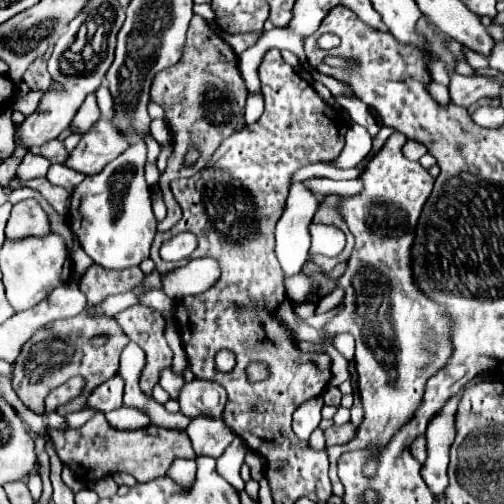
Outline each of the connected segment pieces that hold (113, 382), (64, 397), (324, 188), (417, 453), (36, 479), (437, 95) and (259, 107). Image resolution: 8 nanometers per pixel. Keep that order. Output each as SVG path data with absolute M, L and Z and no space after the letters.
M120 375L108 379L108 383L102 383L92 391L92 395L86 401L86 409L94 409L98 413L108 413L122 405L122 391L124 381Z
M79 376L72 377L70 381L66 381L64 385L56 387L50 391L50 395L46 397L46 411L54 411L58 405L74 399L84 387L84 379L80 379Z
M306 179L304 187L314 193L318 199L324 195L354 195L360 193L362 185L354 181L332 181L332 179Z
M420 435L416 441L412 441L412 455L418 459L418 463L426 461L426 437Z
M35 470L29 480L28 480L28 487L30 493L32 494L35 500L39 500L42 494L42 480L40 480L40 474L38 470Z
M430 81L426 89L428 89L428 93L432 95L432 99L434 99L434 101L438 101L440 105L450 103L450 95L448 95L448 87L446 87L446 85L440 85L440 83Z
M248 95L246 117L244 117L246 119L246 125L258 121L260 115L262 115L262 111L264 111L264 99L262 99L262 95Z

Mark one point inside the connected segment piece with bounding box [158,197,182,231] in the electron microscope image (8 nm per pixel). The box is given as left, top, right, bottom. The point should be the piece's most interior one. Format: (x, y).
(174, 215)

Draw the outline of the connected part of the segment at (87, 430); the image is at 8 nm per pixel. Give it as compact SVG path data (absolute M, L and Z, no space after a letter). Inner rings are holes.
M92 417L80 429L56 431L50 429L50 439L58 457L68 463L82 481L92 483L100 477L114 473L130 473L138 479L138 483L148 483L166 475L172 459L196 459L194 449L186 431L180 429L164 429L158 425L148 425L142 429L114 429L108 425L106 417Z

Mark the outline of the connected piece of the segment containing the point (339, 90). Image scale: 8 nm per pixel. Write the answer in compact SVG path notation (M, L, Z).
M314 70L313 77L316 81L320 81L322 84L324 84L330 90L333 96L346 95L346 93L350 93L350 95L352 95L352 89L350 89L348 85L340 83L340 81L334 79L333 77L324 75L317 70Z

